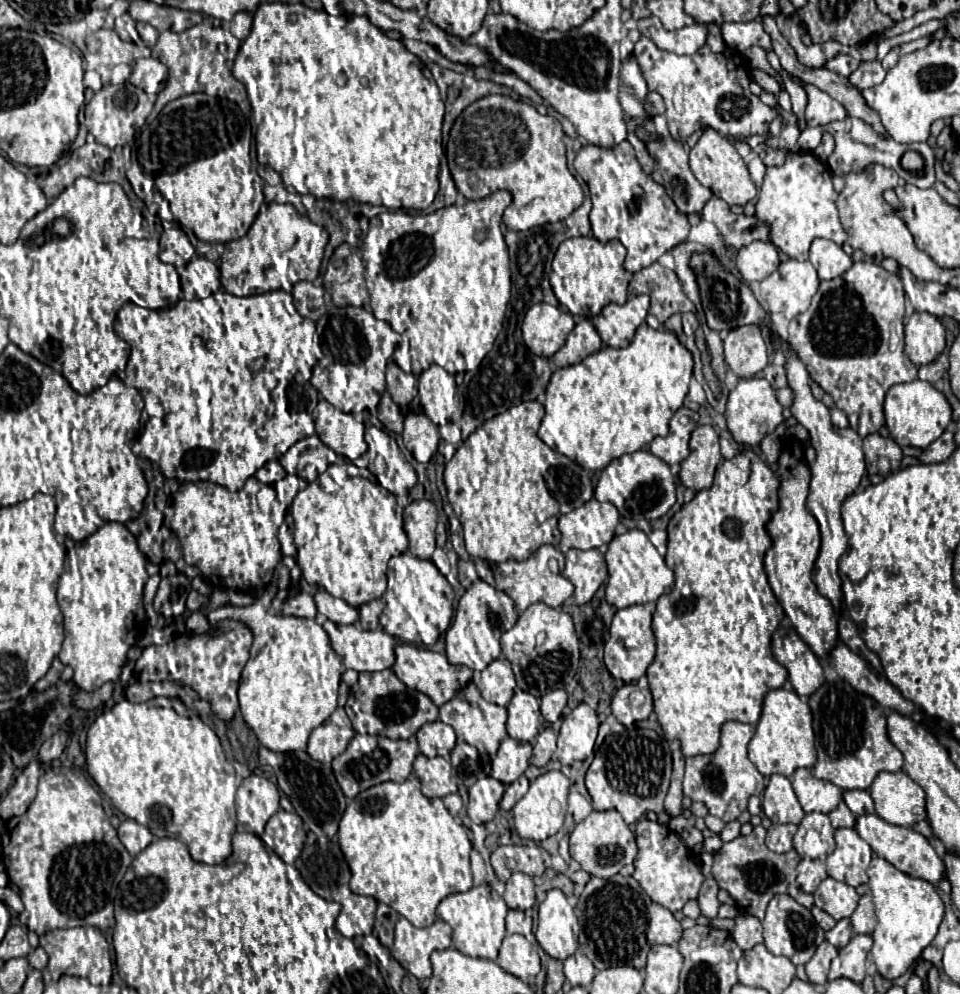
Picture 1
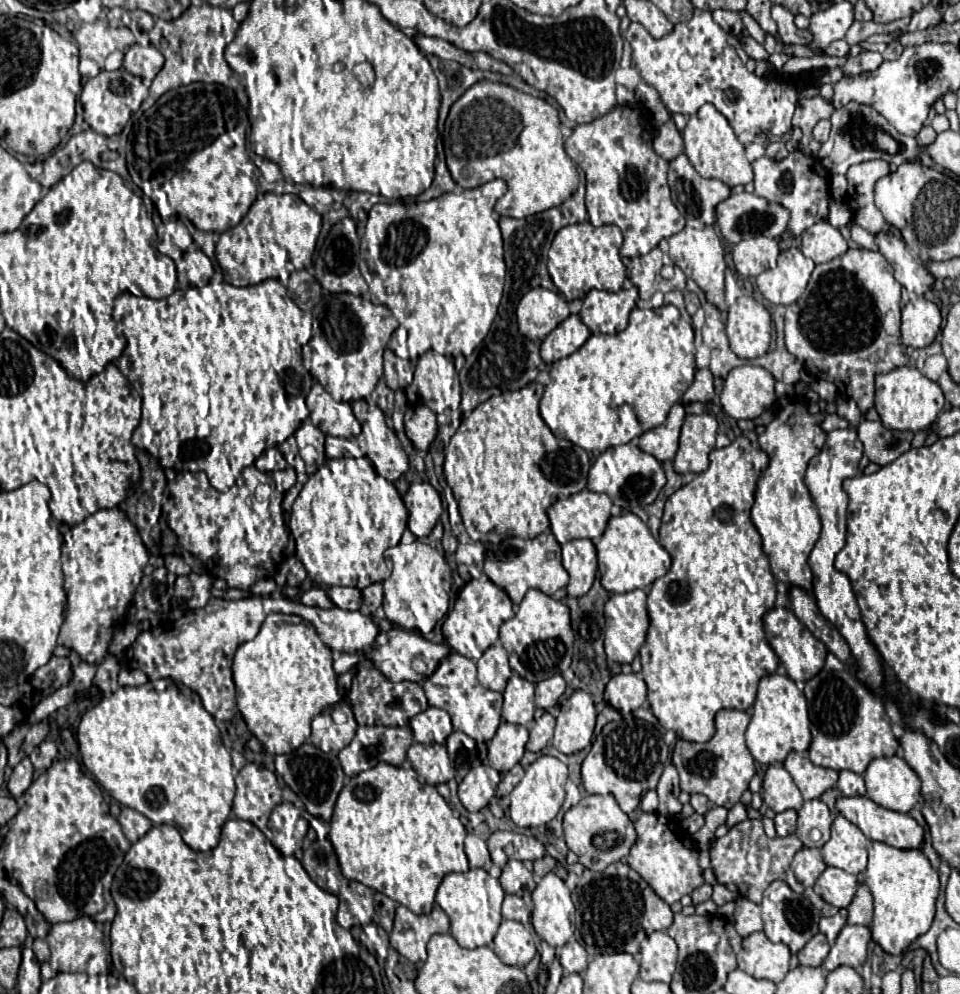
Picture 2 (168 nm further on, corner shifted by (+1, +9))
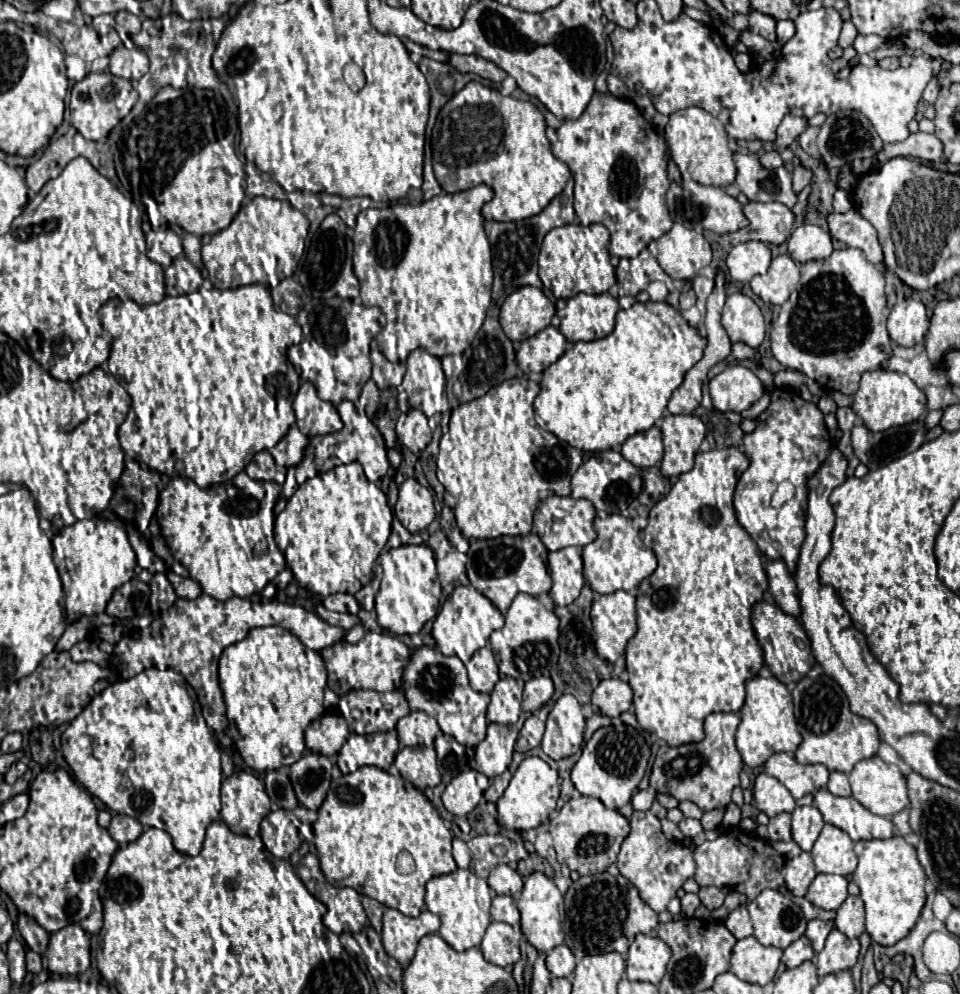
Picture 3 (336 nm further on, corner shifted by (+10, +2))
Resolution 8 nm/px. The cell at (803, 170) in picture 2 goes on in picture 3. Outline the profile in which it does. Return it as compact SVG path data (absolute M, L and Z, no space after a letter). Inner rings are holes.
M740 152L734 154L734 162L738 168L736 186L750 202L780 202L786 208L796 206L798 194L792 190L792 172L784 166L766 170L756 156Z

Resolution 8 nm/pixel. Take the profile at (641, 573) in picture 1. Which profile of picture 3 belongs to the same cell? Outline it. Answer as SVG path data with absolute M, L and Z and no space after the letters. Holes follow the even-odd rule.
M610 514L608 518L596 518L594 528L598 532L596 540L584 546L584 576L594 592L614 594L616 590L636 590L644 578L656 570L656 556L644 546L640 532L632 526L630 518L622 514Z

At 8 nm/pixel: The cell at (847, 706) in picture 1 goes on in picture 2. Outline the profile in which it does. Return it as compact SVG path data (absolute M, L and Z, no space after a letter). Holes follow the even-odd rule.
M819 671L813 679L805 683L805 697L809 705L809 719L811 719L811 735L813 741L809 745L809 759L819 767L829 767L835 771L853 771L863 773L867 765L877 757L891 757L895 755L899 743L891 731L891 719L885 713L883 701L873 695L859 679L849 671Z

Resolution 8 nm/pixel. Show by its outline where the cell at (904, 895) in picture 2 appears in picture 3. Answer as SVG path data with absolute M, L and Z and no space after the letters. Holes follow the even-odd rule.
M894 836L888 840L860 840L854 844L854 852L858 856L858 868L852 880L858 884L866 906L866 932L872 942L894 946L912 932L926 902L926 874L918 862L916 848L904 838Z

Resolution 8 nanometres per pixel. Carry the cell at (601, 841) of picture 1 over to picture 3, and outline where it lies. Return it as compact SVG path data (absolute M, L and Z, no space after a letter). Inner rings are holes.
M590 796L572 798L562 806L556 818L550 820L550 834L554 838L554 850L560 864L568 864L570 870L576 870L582 876L594 876L604 872L620 852L620 844L630 832L628 820L616 812L608 810L600 800Z

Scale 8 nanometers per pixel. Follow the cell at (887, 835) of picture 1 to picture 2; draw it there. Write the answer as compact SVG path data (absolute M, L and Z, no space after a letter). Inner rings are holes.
M839 795L837 801L835 801L835 807L845 819L849 819L853 825L857 825L863 831L865 837L869 837L873 841L883 841L883 843L899 847L899 849L917 849L917 847L921 847L923 827L917 825L917 821L913 817L909 817L907 813L897 813L897 811L891 811L891 809L885 809L885 807L873 803L865 795L863 797Z

